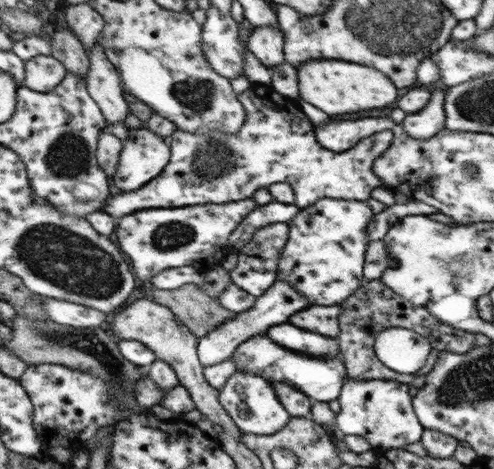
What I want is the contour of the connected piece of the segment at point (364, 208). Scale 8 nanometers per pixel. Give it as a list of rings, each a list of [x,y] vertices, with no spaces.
[[[321,198],[312,206],[299,209],[298,214],[288,222],[289,237],[278,259],[278,278],[297,288],[308,299],[309,306],[332,306],[346,300],[363,285],[365,252],[370,242],[365,230],[372,215],[372,209],[366,201],[336,198]]]

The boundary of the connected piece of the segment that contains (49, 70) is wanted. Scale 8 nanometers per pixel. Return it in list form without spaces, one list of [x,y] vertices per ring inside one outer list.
[[[38,55],[24,61],[24,64],[23,86],[38,92],[52,91],[69,74],[66,67],[52,55]]]

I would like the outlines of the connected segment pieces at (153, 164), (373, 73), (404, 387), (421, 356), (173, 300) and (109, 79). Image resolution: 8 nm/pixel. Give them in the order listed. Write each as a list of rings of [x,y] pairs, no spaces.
[[[144,127],[128,129],[115,175],[111,178],[121,192],[132,192],[156,178],[172,159],[169,140]]]
[[[309,60],[296,68],[299,96],[330,116],[384,108],[398,98],[396,86],[376,68],[366,68],[344,60]]]
[[[346,379],[340,390],[338,402],[340,411],[335,422],[344,435],[355,435],[370,443],[376,452],[403,449],[407,444],[420,442],[425,430],[418,421],[412,405],[409,385],[392,380],[350,380]]]
[[[390,327],[375,336],[375,356],[386,366],[398,373],[413,374],[426,365],[430,344],[424,336]]]
[[[184,284],[173,290],[152,290],[152,298],[166,305],[196,336],[206,336],[237,313],[212,300],[198,285]]]
[[[98,43],[88,50],[88,55],[90,64],[85,80],[89,95],[97,101],[108,124],[123,123],[128,114],[129,101],[125,99],[120,73]]]

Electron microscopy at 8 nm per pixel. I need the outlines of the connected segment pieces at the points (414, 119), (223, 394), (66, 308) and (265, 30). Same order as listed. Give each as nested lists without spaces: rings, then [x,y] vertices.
[[[444,87],[435,89],[431,92],[428,104],[422,110],[406,115],[401,123],[406,134],[415,139],[428,140],[445,128],[446,90]]]
[[[237,371],[224,383],[224,387],[218,389],[218,396],[222,408],[226,409],[233,424],[242,434],[269,436],[282,430],[292,420],[279,402],[272,382],[266,381],[265,377]]]
[[[47,297],[44,302],[49,318],[58,324],[76,326],[76,328],[100,328],[100,324],[106,322],[104,312],[98,312],[95,308],[83,304]]]
[[[272,26],[253,28],[247,40],[247,47],[264,66],[274,68],[285,61],[283,33]]]

